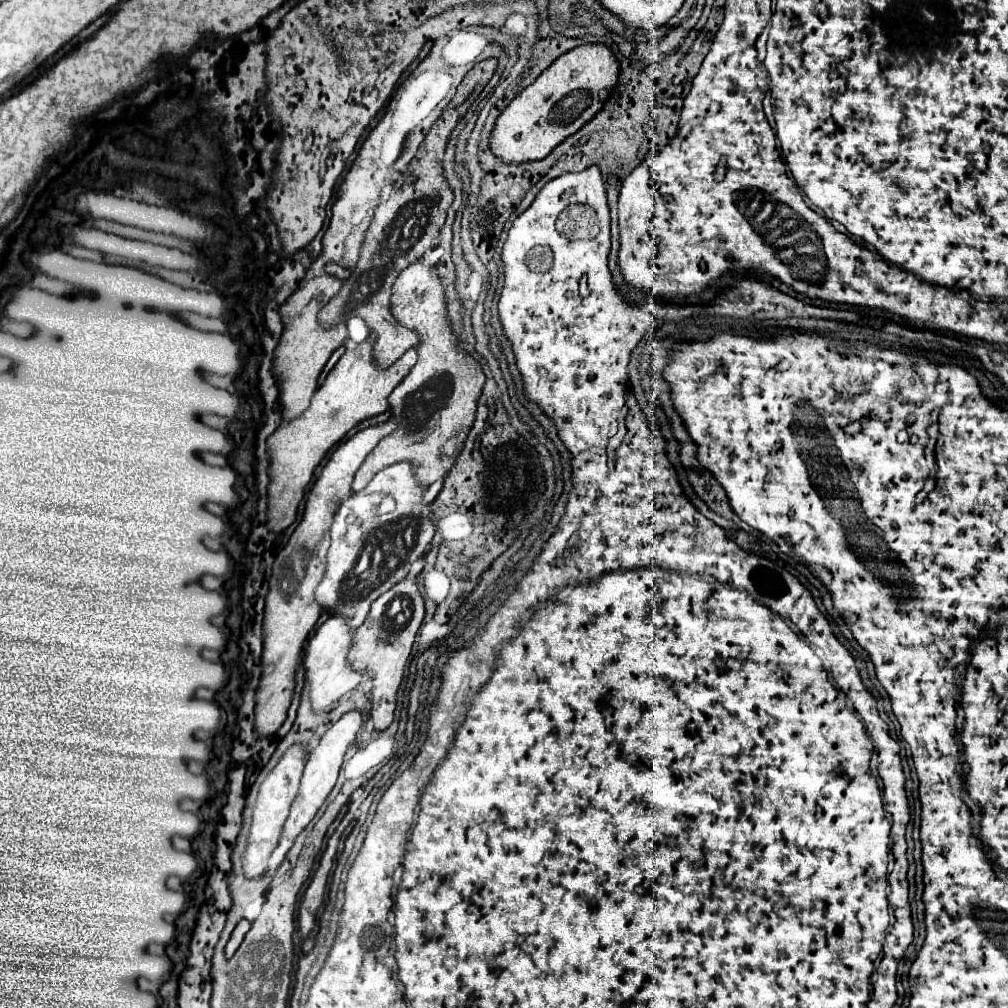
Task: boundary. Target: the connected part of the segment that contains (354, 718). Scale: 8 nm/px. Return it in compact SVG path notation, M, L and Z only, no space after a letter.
M358 709L344 713L342 719L336 721L336 723L322 735L322 739L318 741L318 745L310 751L308 761L306 761L306 767L304 767L304 775L302 775L302 781L300 781L300 791L298 791L298 797L294 799L294 805L292 805L290 815L288 815L288 819L286 819L282 837L296 837L296 835L314 819L316 811L322 807L322 803L324 803L326 797L330 795L332 787L336 785L338 771L340 771L340 767L342 767L342 759L344 759L346 751L350 749L350 745L356 741L356 735L358 735L358 731L362 729L364 719L366 719L364 713L358 711Z

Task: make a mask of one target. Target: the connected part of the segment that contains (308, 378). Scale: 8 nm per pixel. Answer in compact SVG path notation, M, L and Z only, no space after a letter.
M322 273L320 277L314 277L310 281L304 281L298 291L280 307L282 321L284 321L284 333L280 337L280 347L274 357L278 365L274 365L274 373L278 375L282 387L280 387L280 401L284 405L284 421L296 419L306 407L310 405L310 399L314 391L318 389L318 377L328 363L334 349L342 345L346 339L346 321L340 321L332 327L322 327L318 321L318 313L324 305L330 303L330 299L342 289L344 279L338 279L334 275Z

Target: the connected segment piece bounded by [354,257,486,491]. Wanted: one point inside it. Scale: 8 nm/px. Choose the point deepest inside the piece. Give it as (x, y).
(435, 404)

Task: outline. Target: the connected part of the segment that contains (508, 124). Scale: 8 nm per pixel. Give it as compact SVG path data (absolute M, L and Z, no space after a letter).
M586 43L554 61L500 113L490 137L490 147L502 161L520 163L544 159L566 137L586 125L618 85L620 61L604 43Z

